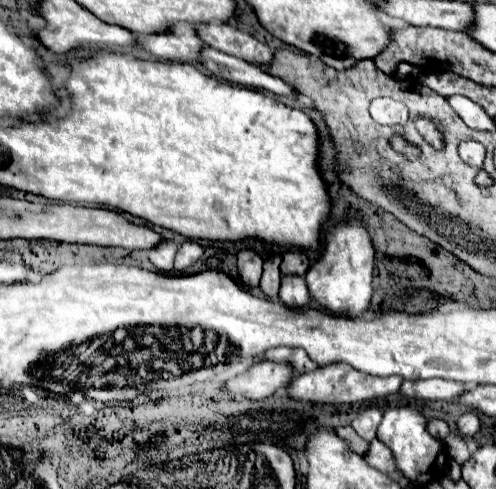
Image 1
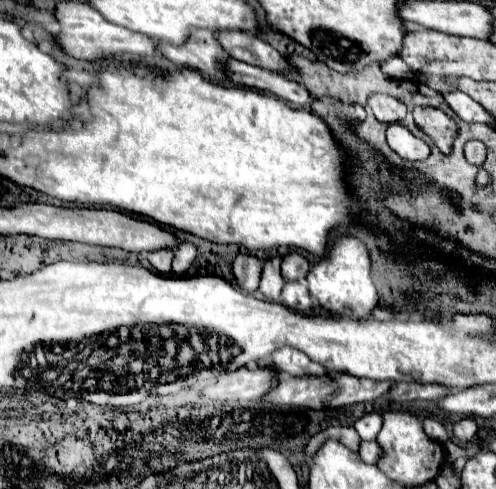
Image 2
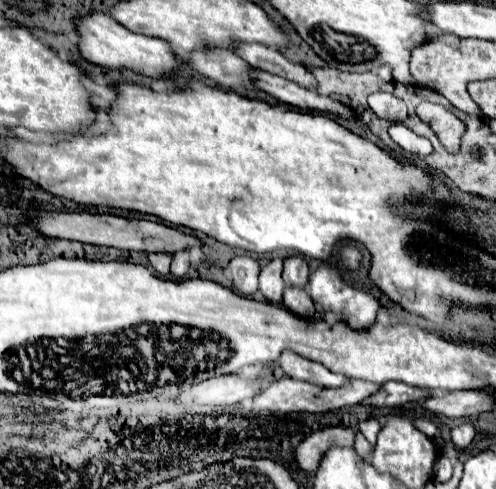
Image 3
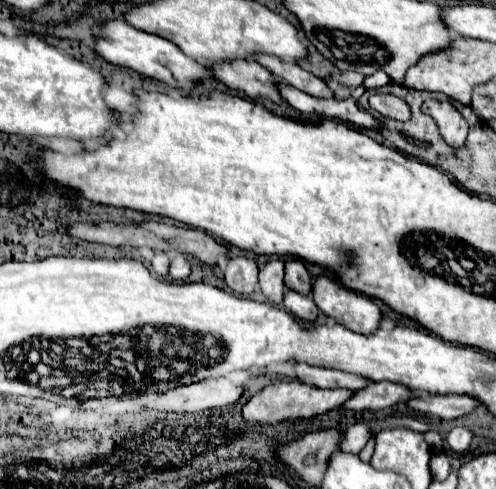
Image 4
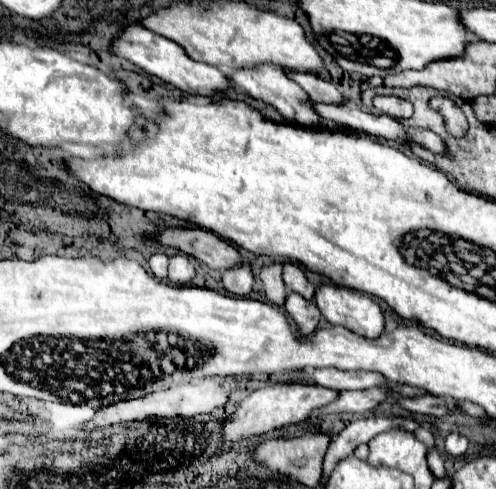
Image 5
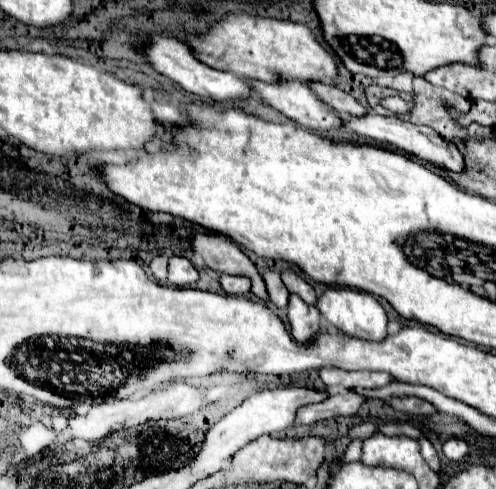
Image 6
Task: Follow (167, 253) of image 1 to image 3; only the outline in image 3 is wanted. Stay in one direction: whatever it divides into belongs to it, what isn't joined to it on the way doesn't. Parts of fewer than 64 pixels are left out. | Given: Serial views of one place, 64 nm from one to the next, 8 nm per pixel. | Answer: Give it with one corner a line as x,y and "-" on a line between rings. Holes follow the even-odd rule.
148,254
148,260
150,264
154,266
154,270
162,276
168,276
170,274
170,254

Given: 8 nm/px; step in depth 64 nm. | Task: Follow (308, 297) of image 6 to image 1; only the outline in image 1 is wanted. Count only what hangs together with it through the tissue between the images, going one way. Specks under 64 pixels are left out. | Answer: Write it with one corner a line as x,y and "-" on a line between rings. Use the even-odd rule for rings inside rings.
290,250
290,252
286,252
284,254
284,258
282,258
282,274
284,276
288,276
288,274
298,274
298,276
302,276
302,274
306,274
306,270
308,270
308,256
304,254
304,252
300,252
300,250

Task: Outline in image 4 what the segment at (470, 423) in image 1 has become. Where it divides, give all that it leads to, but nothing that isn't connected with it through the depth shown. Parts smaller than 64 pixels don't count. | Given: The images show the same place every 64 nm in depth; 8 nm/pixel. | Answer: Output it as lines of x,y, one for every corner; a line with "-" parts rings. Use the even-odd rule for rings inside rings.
456,426
450,430
448,434
448,446
456,452
456,454
462,454
468,446
470,446
470,440
472,440
472,434
464,428
464,426

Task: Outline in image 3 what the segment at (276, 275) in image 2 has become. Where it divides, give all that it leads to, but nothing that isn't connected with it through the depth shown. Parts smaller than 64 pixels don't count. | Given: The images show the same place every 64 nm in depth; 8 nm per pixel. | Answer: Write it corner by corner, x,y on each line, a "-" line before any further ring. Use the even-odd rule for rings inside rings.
274,258
270,260
262,272
260,272
260,292
268,302
280,304
282,302
282,292
284,292
284,282
282,282
282,260

